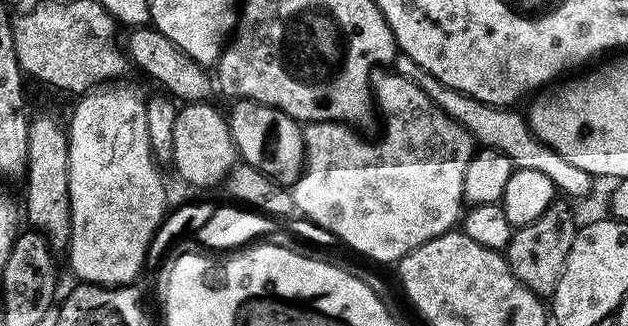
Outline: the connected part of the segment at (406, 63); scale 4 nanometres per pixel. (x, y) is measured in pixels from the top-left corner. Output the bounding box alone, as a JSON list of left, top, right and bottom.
[392,52,596,199]

